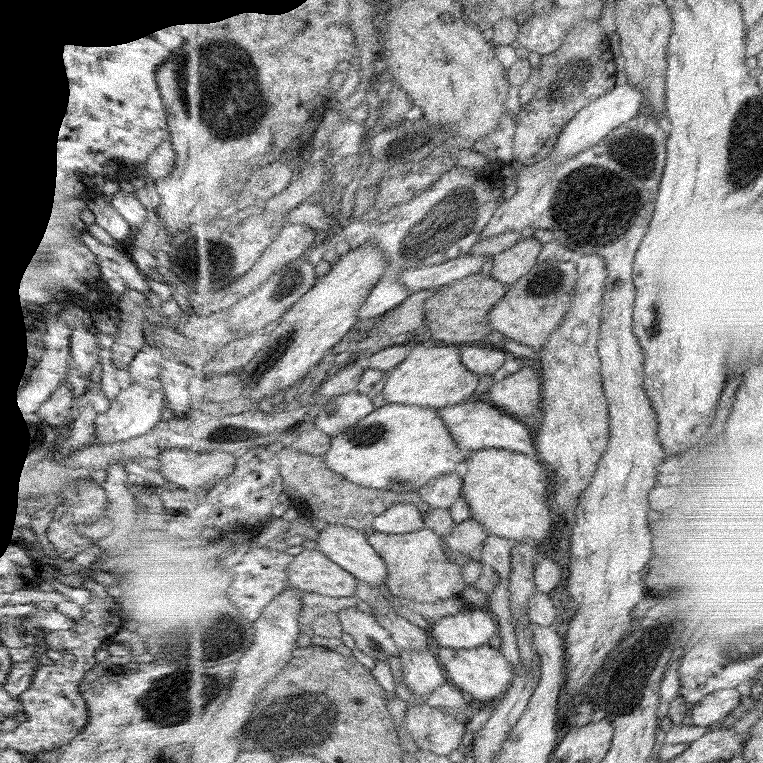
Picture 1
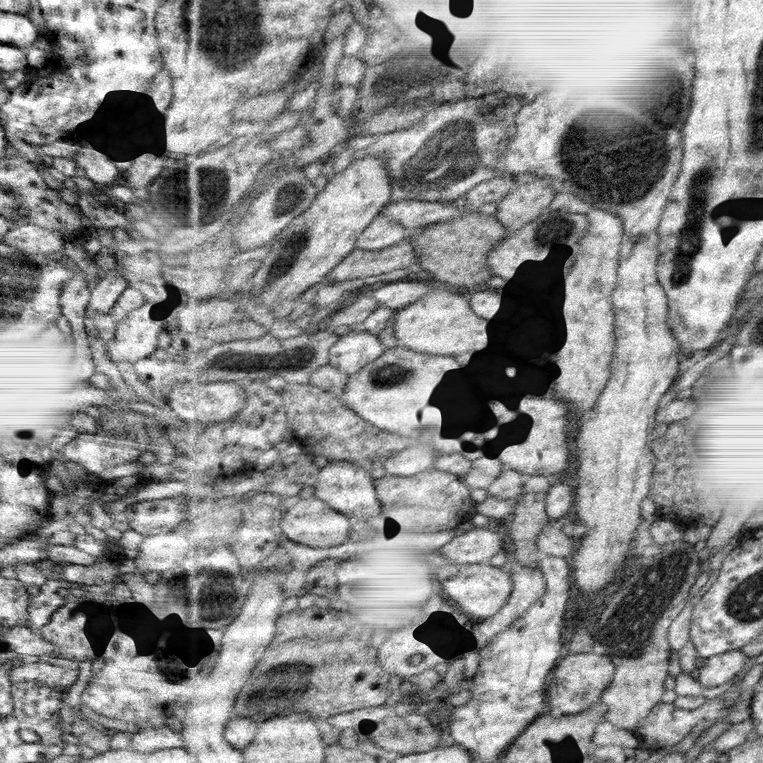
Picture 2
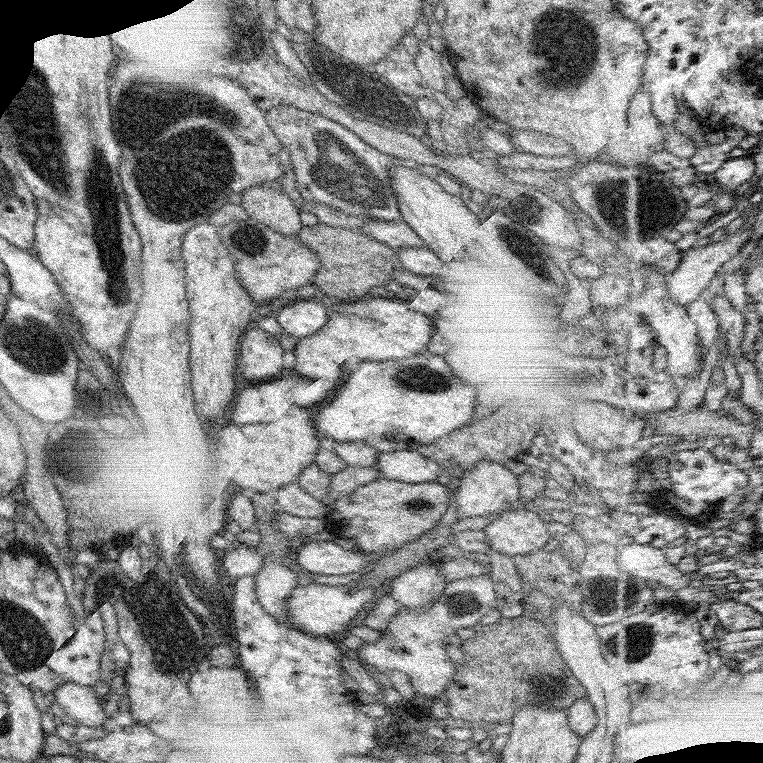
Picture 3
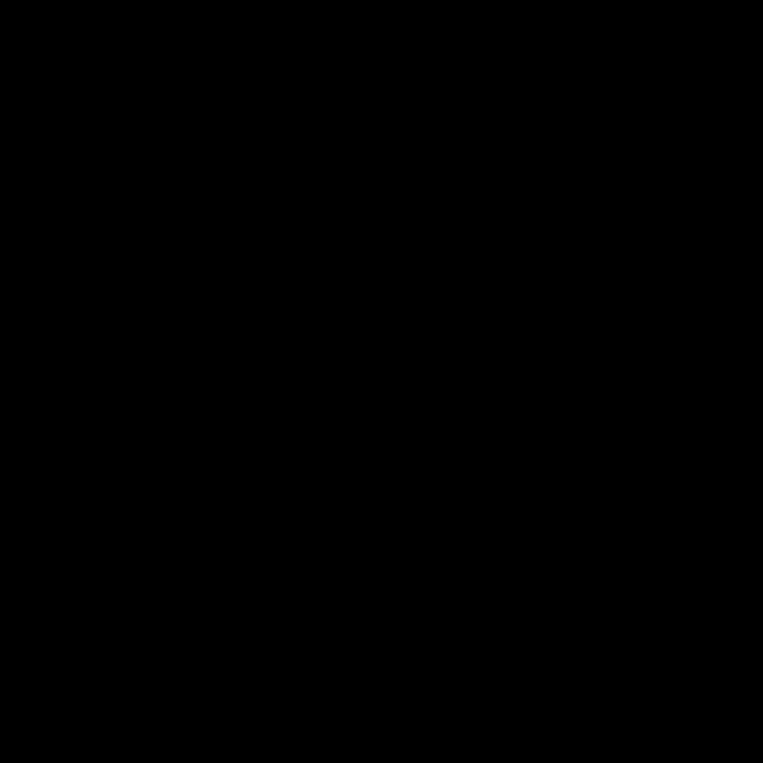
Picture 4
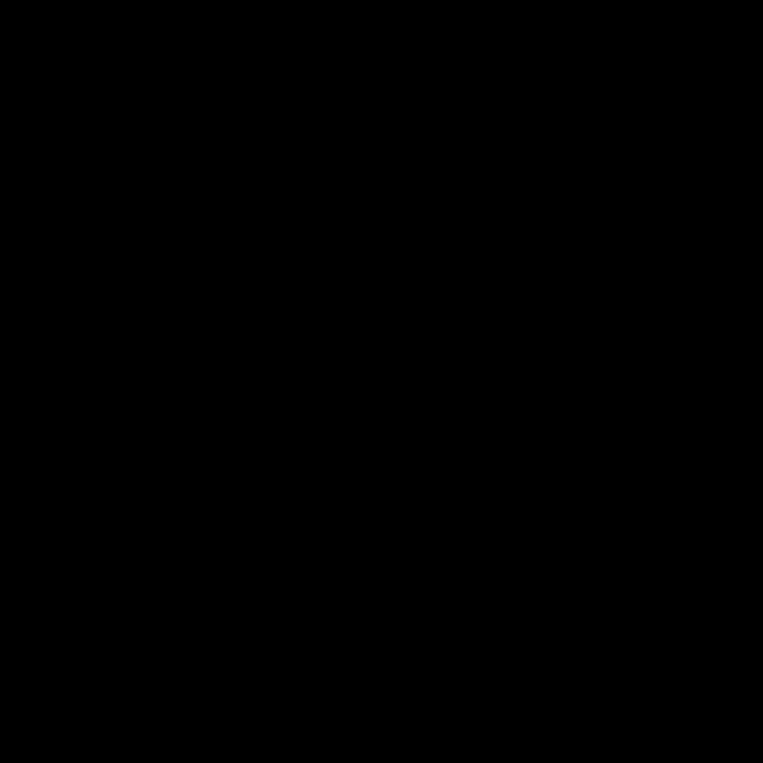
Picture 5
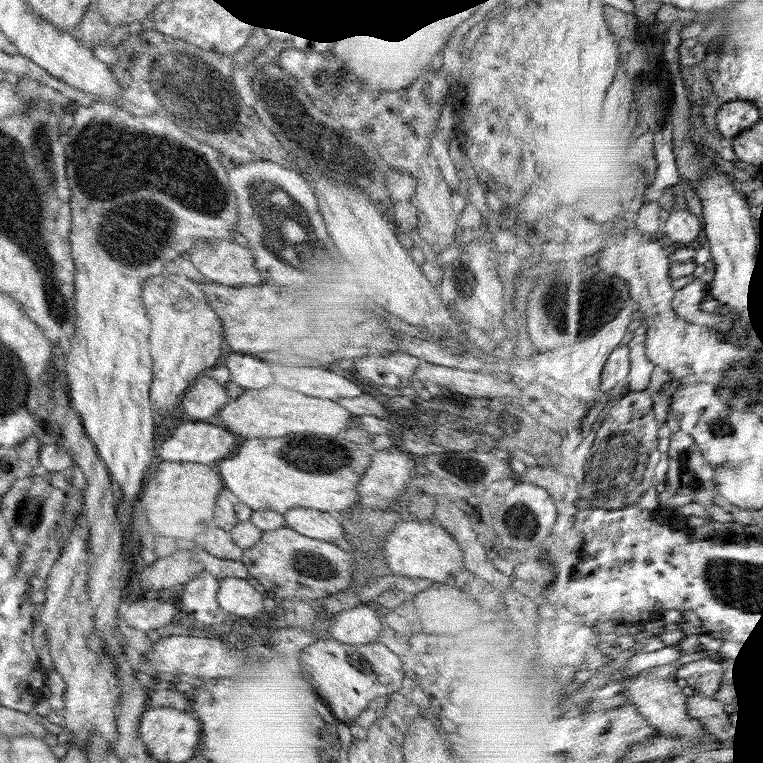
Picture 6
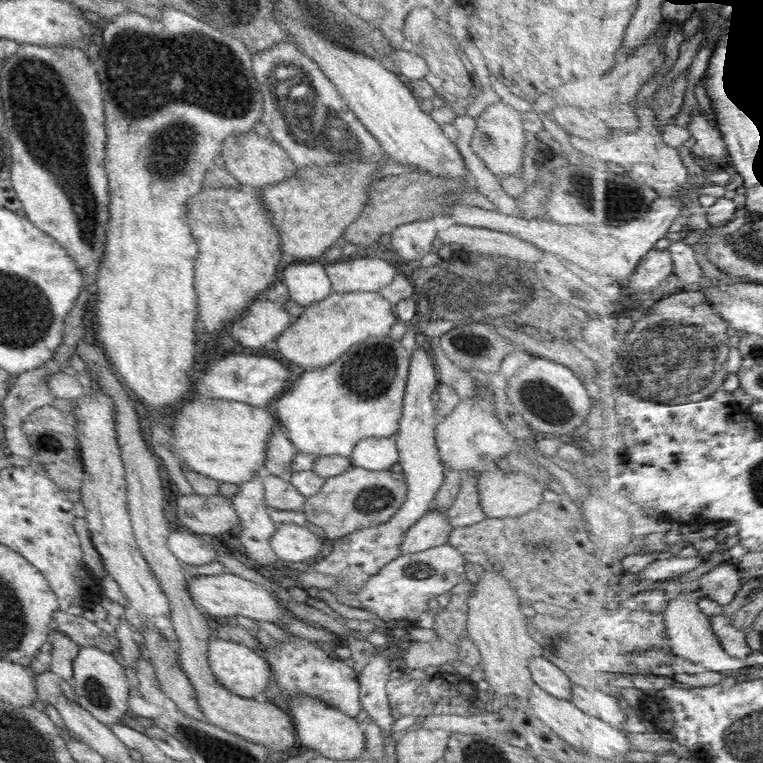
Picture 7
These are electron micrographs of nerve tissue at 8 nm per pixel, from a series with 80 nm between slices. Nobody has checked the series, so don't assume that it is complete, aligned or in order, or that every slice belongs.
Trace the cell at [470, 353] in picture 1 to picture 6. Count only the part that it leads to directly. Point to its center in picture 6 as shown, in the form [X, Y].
[248, 373]

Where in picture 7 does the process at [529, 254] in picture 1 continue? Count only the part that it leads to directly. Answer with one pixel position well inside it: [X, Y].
[257, 162]

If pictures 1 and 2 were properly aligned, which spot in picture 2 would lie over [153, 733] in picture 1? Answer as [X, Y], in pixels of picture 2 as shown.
[157, 684]

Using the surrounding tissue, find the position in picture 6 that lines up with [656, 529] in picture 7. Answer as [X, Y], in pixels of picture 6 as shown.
[613, 633]

